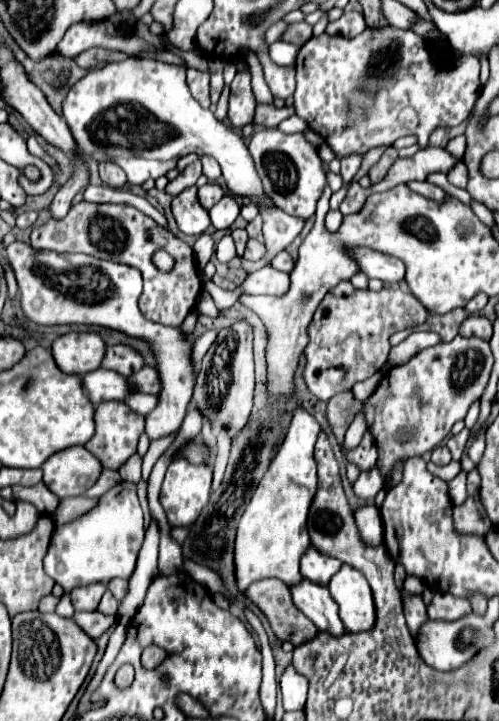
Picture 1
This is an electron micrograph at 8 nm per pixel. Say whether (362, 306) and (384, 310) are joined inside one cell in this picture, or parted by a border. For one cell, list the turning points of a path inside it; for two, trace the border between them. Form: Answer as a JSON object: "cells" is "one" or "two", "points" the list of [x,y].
{"cells":"one","points":[[361,309]]}

